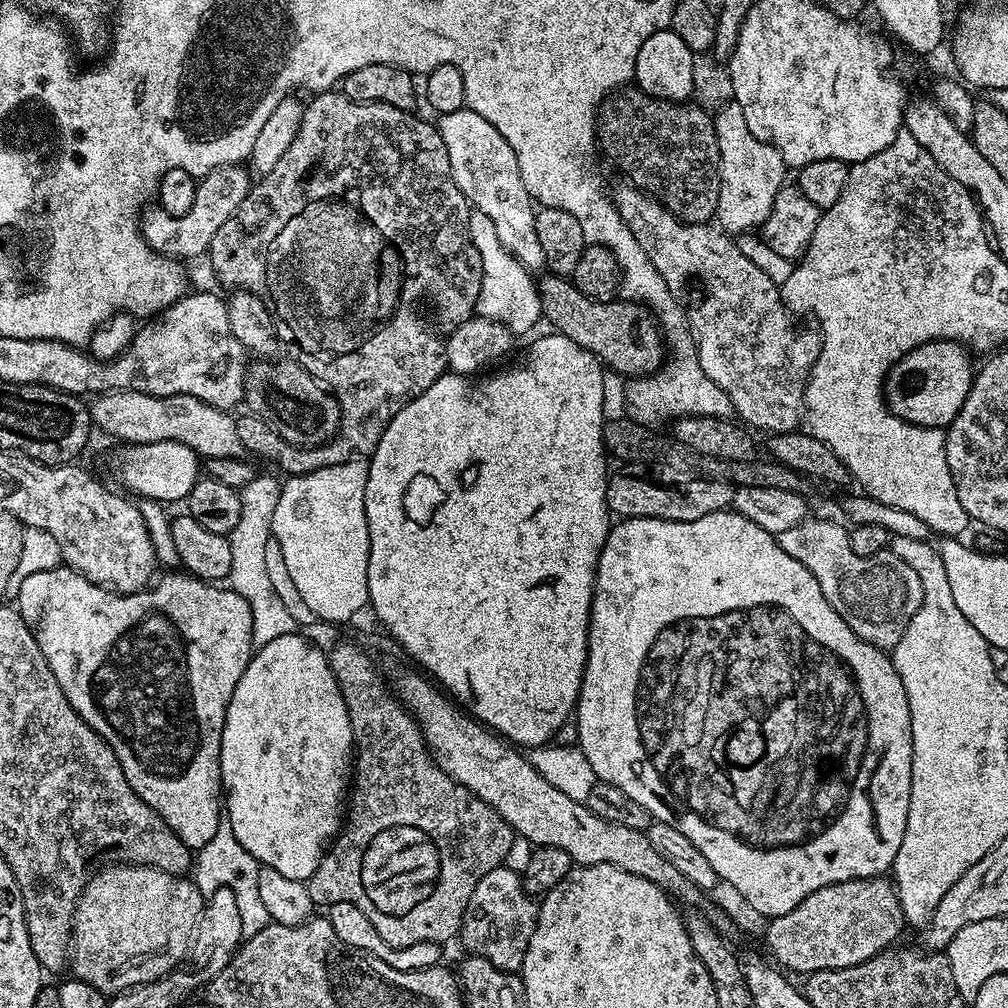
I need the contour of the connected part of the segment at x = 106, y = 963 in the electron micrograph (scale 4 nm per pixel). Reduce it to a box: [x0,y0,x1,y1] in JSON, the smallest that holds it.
[70,862,205,994]

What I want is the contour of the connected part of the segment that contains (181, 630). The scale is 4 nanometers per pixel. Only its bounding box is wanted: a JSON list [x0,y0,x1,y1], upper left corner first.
[15,566,252,850]

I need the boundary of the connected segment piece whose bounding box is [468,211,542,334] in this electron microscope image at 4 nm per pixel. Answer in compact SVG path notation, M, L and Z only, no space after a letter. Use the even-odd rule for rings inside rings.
M473 211L469 215L468 233L472 239L472 245L476 247L482 258L482 290L478 294L476 312L483 319L498 322L513 334L530 331L542 320L537 281L500 245L498 234L494 230L494 222L490 222L486 214Z

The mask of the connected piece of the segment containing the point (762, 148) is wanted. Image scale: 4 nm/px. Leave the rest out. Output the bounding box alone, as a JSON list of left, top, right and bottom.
[714,102,786,234]

